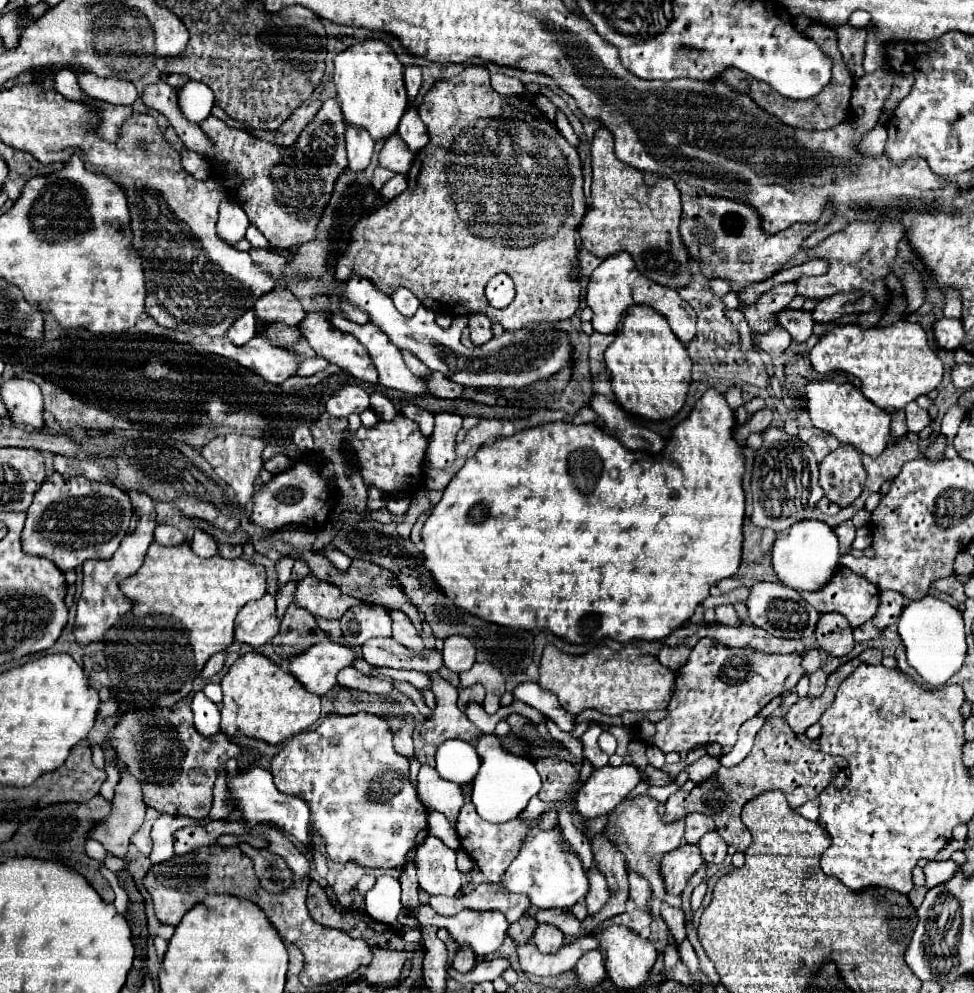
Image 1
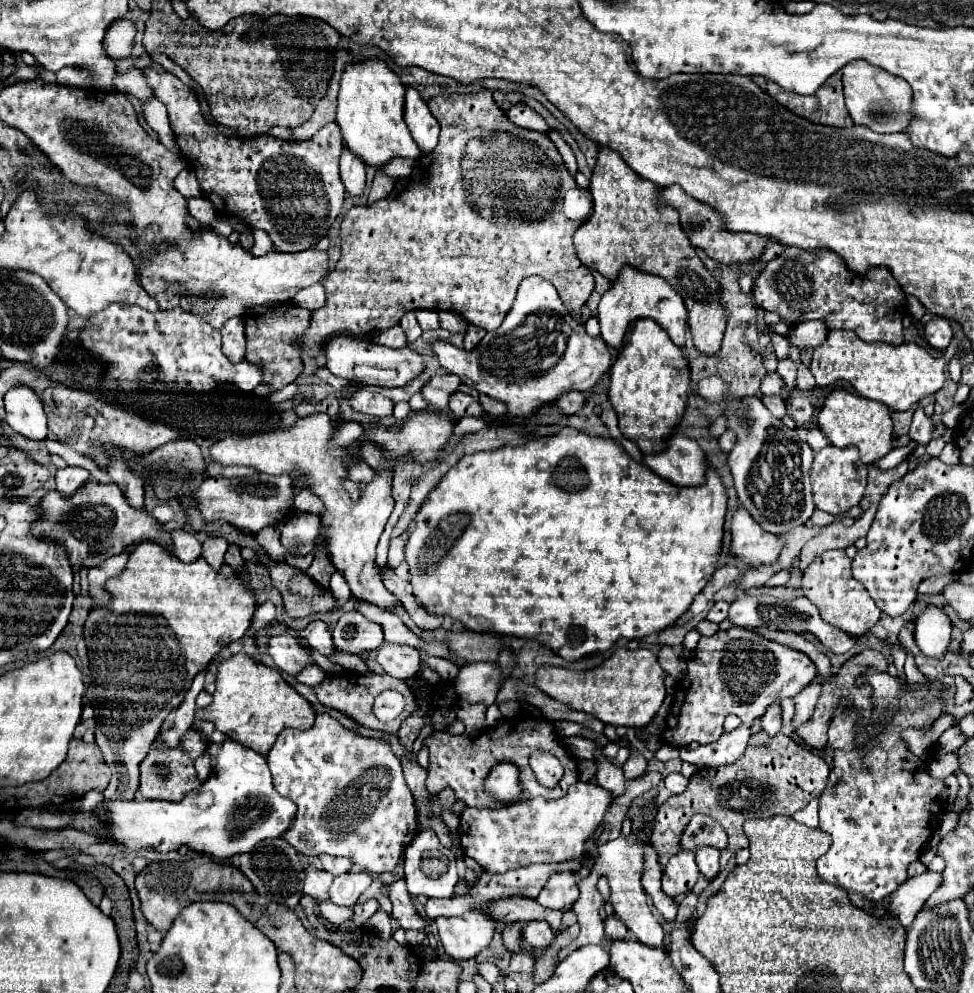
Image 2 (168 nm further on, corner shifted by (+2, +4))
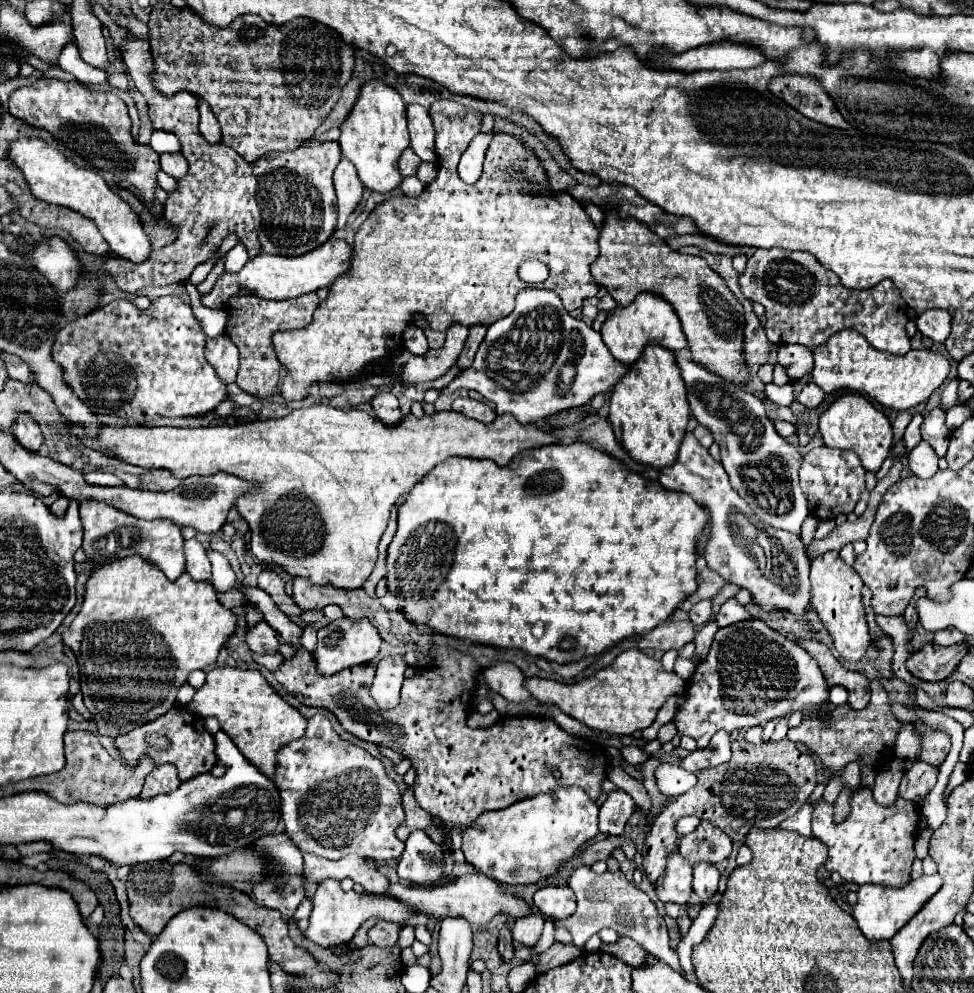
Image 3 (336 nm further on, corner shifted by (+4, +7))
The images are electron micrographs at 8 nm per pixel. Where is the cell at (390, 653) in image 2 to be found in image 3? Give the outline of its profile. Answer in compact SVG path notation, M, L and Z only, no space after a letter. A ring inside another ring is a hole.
M391 655L379 661L377 675L371 685L371 697L379 709L385 711L399 705L399 693L407 667L409 665L405 663L405 657L401 655Z

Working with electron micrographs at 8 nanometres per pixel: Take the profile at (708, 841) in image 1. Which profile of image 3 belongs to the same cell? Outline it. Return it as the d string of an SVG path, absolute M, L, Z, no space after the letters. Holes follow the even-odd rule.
M699 861L693 875L693 893L699 901L707 901L715 891L719 883L719 871L709 861Z

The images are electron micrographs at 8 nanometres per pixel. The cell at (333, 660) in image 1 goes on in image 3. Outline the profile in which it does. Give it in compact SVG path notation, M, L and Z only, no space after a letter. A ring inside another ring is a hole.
M261 621L251 631L247 631L247 643L249 643L249 647L255 655L279 653L279 647L281 647L281 641L279 641L277 633L265 621Z

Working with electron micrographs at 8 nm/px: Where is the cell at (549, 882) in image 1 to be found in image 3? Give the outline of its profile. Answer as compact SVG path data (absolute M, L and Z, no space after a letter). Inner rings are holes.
M541 887L533 897L535 907L551 917L551 919L563 919L569 917L575 911L575 893L571 887Z

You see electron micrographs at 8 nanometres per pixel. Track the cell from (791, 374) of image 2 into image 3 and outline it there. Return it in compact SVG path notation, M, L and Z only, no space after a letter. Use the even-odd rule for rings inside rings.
M789 381L789 383L785 383L785 385L765 385L765 395L773 401L773 403L777 403L777 405L791 405L791 401L793 401L793 383Z

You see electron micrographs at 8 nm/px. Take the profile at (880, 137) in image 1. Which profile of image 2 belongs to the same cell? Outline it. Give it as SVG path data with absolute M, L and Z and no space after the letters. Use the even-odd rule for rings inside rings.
M857 60L841 68L841 80L847 110L857 126L865 126L875 132L905 132L913 118L913 90L903 78L897 78L877 66L871 66L869 62Z

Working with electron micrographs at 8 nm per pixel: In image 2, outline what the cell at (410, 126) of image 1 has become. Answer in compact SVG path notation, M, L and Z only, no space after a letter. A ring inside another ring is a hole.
M407 88L405 124L409 126L409 132L417 142L421 154L429 154L435 150L439 138L439 122L433 118L427 108L427 102L419 96L415 88Z

